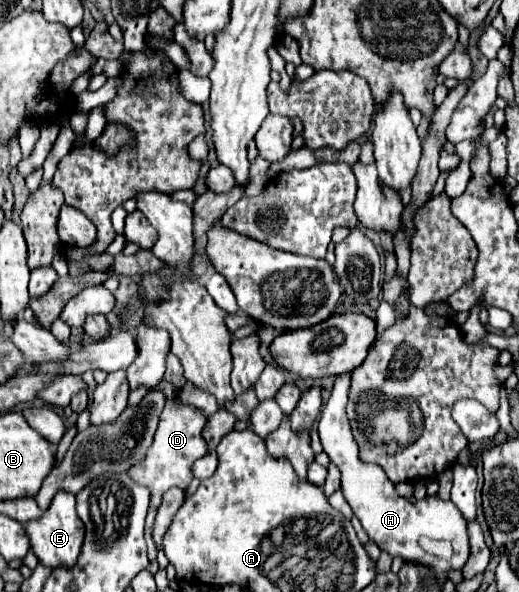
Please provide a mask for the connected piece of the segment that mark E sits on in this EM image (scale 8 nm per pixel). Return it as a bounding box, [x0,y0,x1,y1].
[25,490,85,570]

